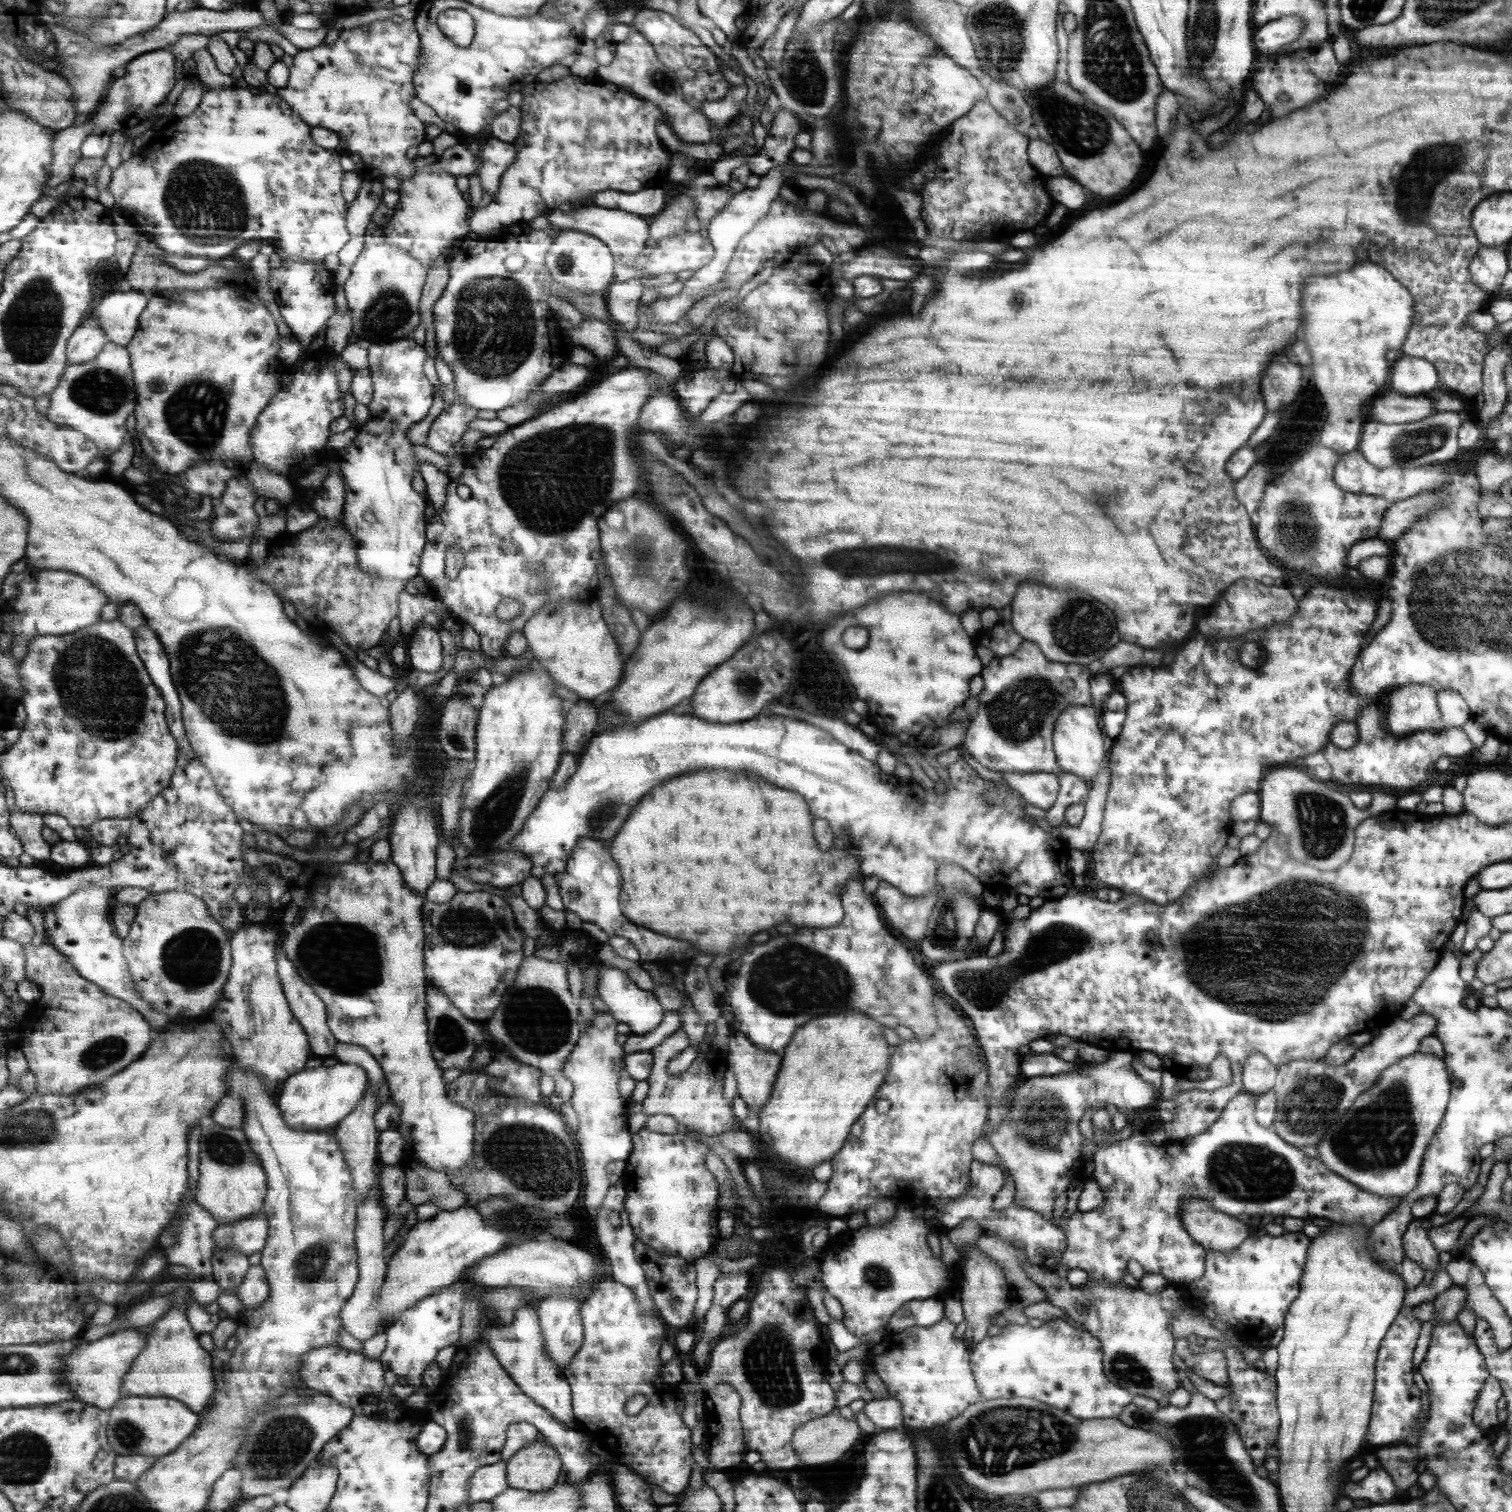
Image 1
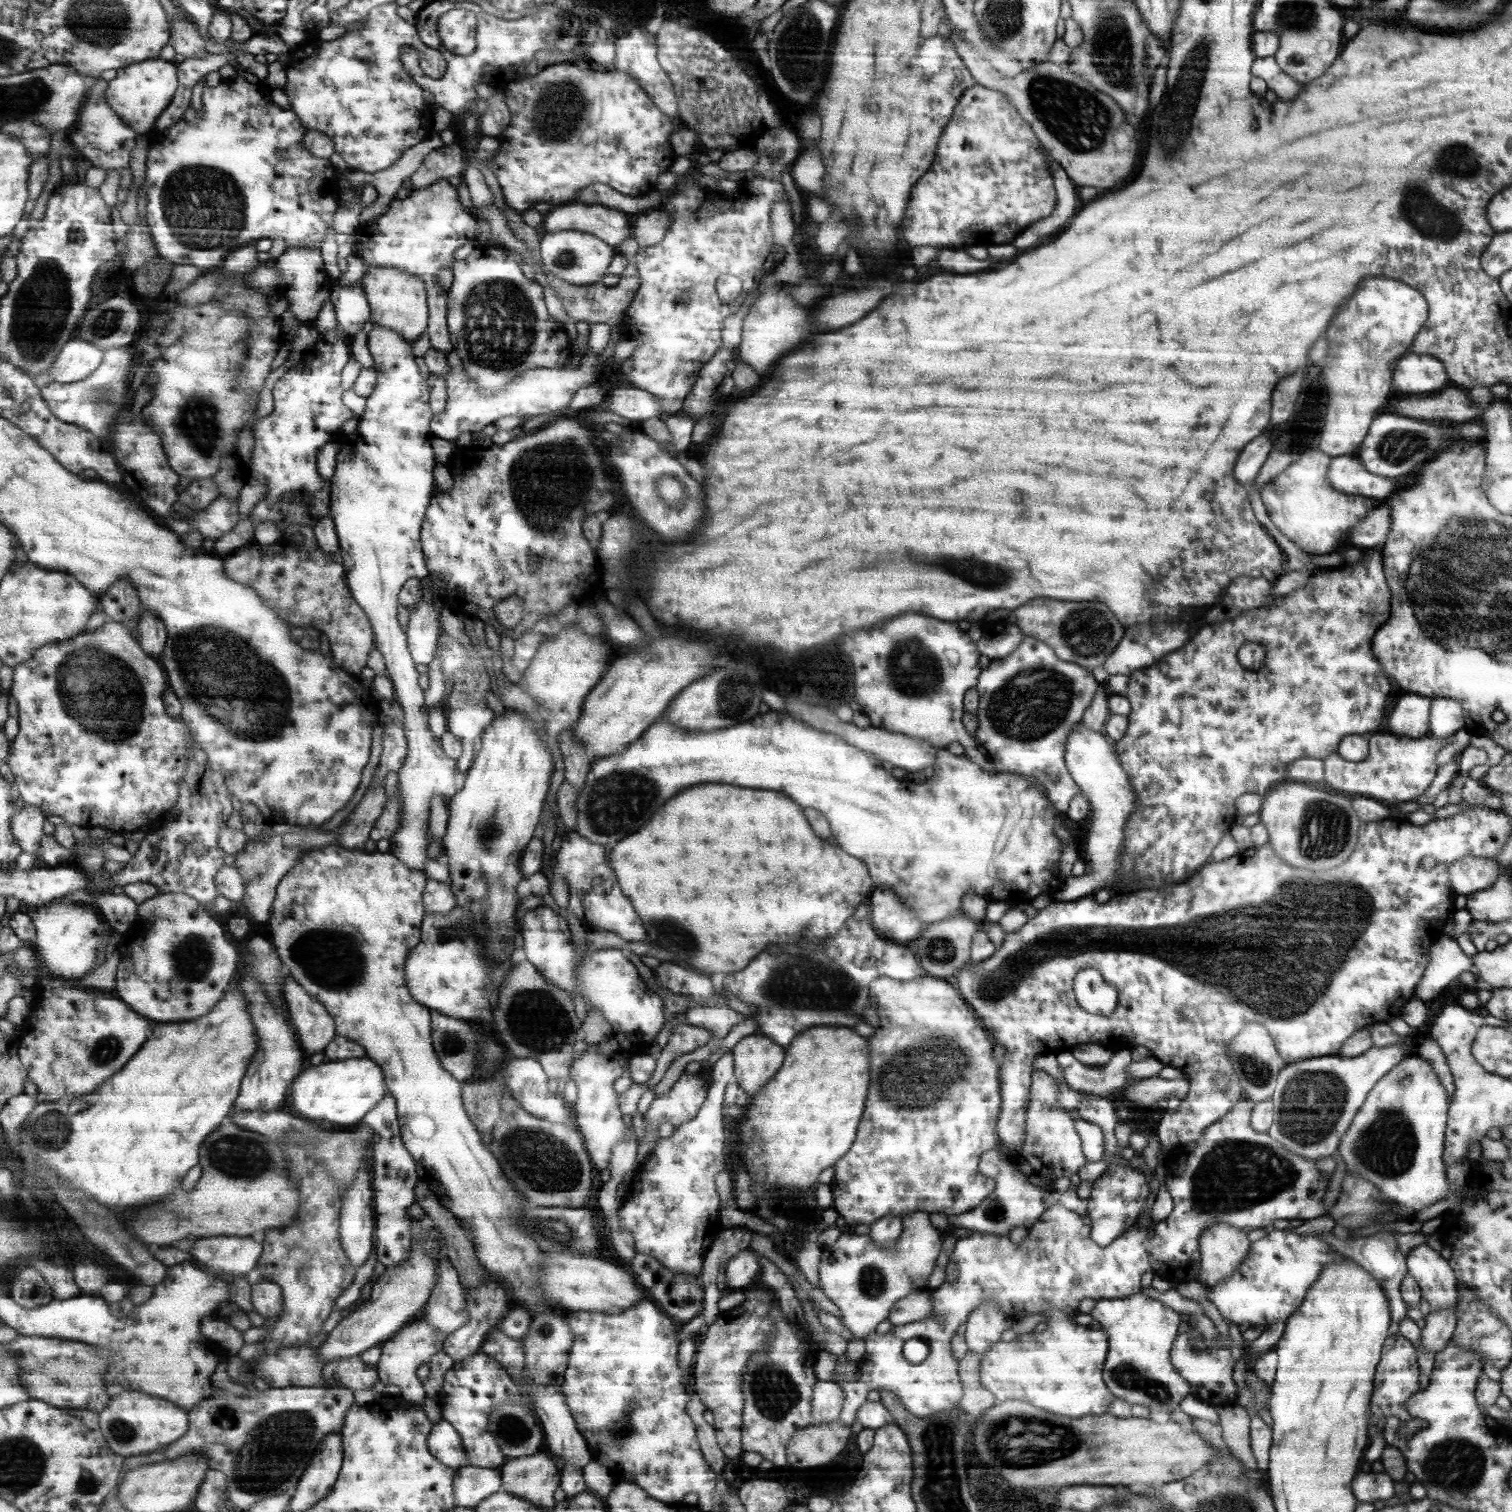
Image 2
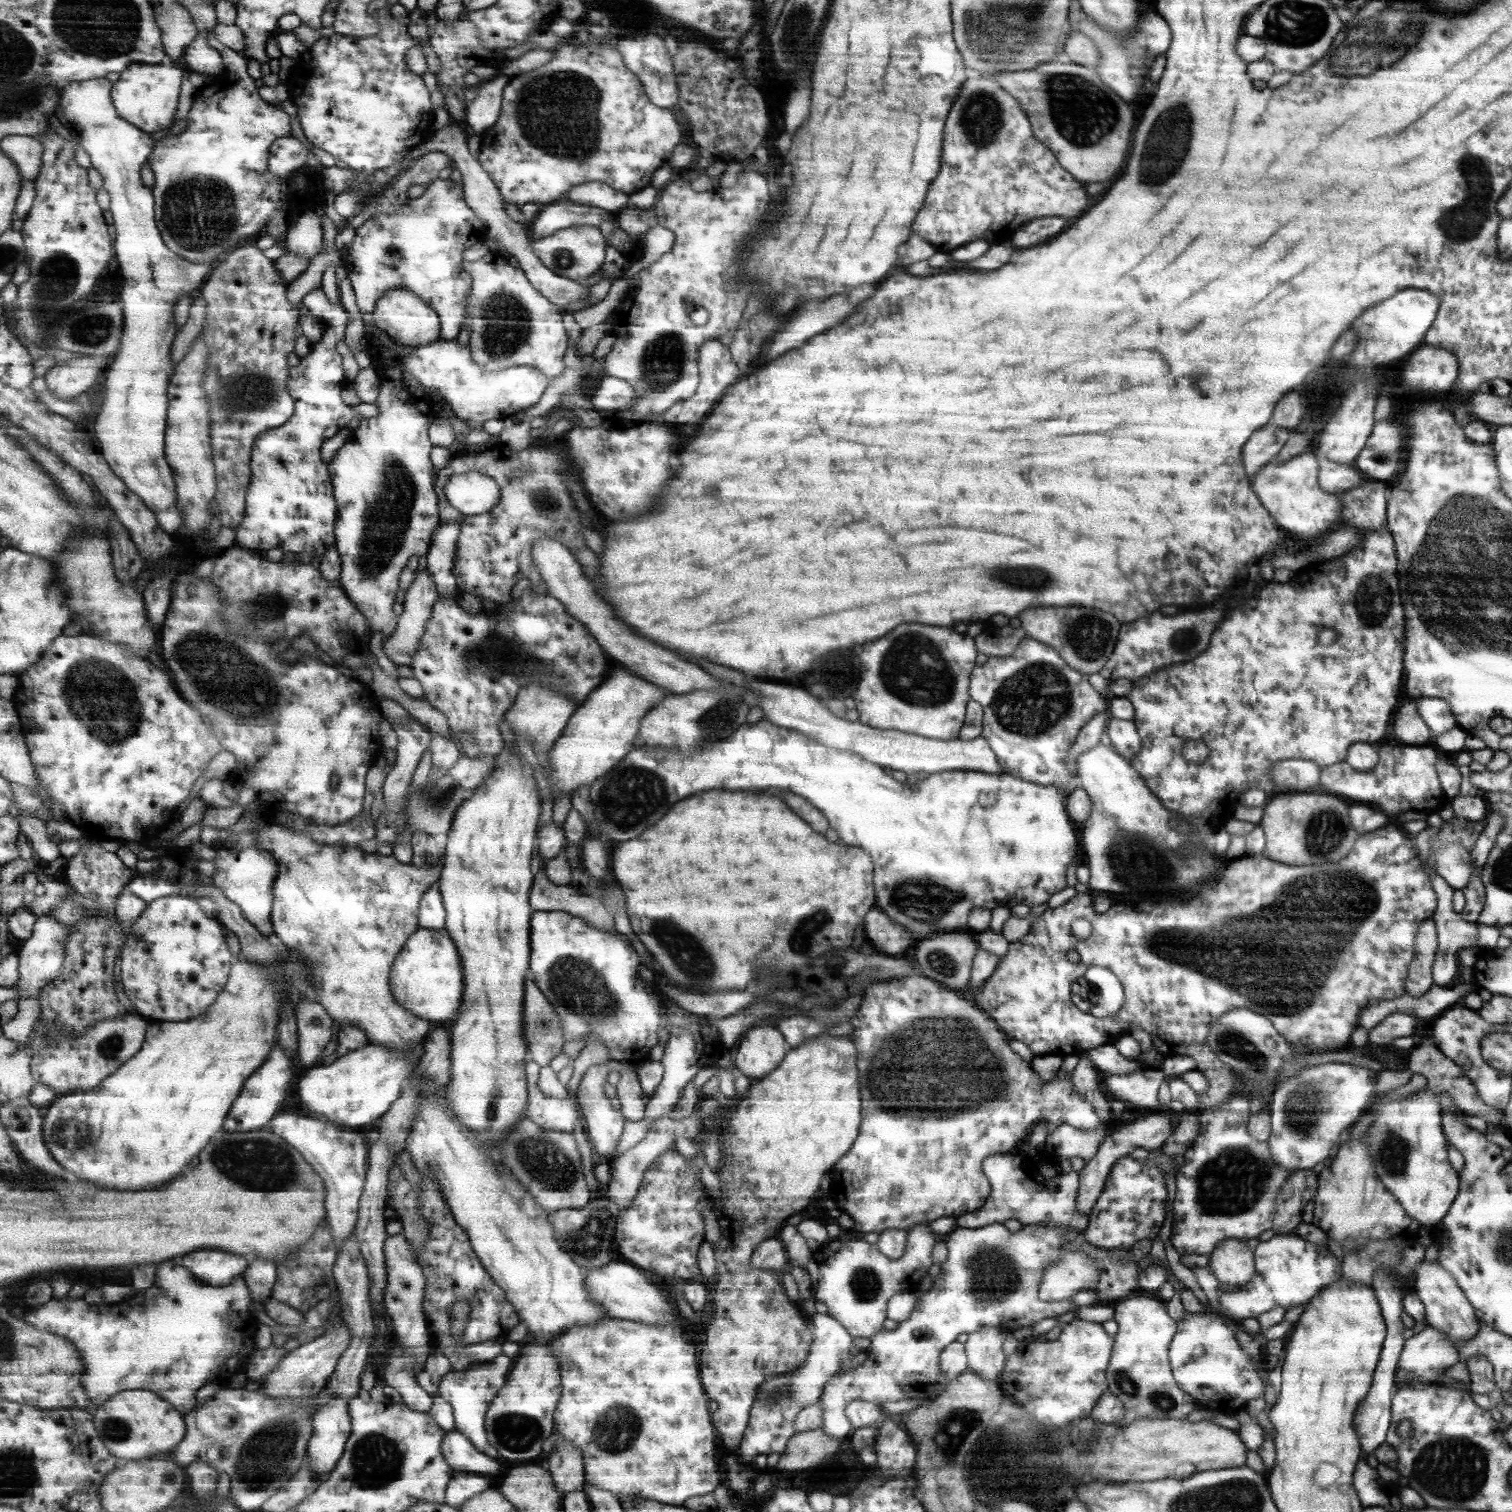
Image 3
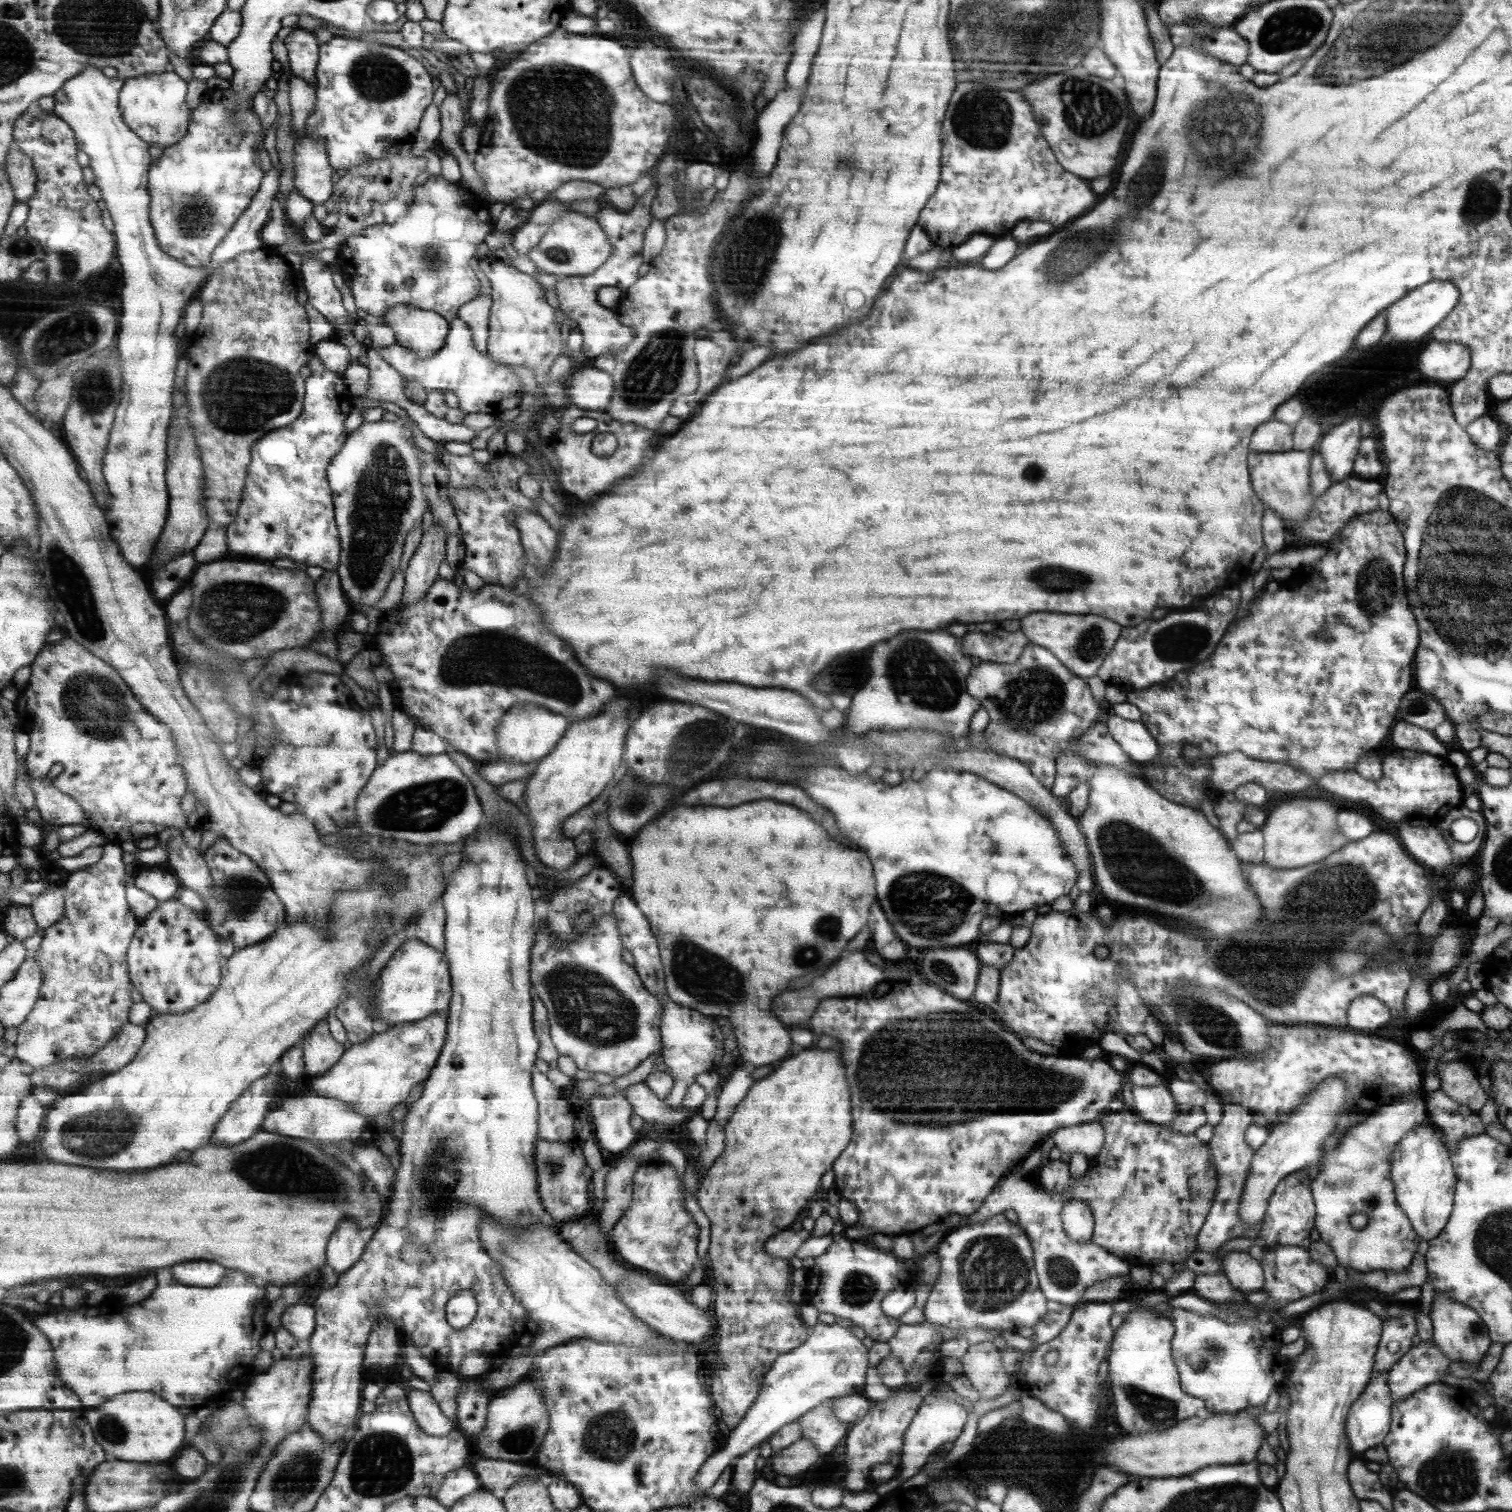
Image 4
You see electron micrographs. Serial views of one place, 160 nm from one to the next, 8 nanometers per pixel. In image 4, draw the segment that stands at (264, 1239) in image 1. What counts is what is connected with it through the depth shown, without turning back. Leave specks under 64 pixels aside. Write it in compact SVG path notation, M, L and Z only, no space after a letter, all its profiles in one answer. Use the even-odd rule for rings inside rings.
M185 1262L173 1266L173 1274L187 1286L214 1287L221 1284L227 1268L217 1262Z

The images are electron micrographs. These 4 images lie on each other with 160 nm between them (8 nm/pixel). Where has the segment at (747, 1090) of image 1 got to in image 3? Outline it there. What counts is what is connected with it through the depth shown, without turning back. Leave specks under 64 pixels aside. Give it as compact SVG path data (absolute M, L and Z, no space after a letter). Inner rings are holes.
M773 1028L741 1031L738 1044L732 1049L733 1067L756 1081L767 1076L782 1062L787 1050L781 1034Z

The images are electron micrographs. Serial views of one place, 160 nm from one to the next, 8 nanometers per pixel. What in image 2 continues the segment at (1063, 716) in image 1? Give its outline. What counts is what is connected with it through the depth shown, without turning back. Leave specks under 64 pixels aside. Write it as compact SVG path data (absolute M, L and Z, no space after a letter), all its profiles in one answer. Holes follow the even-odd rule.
M1081 721L1076 722L1065 741L1064 765L1073 782L1080 787L1080 794L1088 800L1091 809L1091 823L1084 842L1080 846L1080 856L1084 858L1087 868L1091 868L1091 871L1078 877L1071 876L1069 880L1073 884L1063 882L1063 886L1053 894L1053 898L1059 902L1069 902L1091 896L1095 890L1103 886L1111 886L1113 882L1124 884L1123 878L1128 874L1123 873L1121 864L1117 866L1117 862L1120 862L1121 852L1123 852L1119 850L1123 850L1125 825L1132 814L1132 806L1135 805L1135 794L1132 793L1131 782L1128 782L1128 775L1125 774L1117 758L1116 741L1107 738L1103 730L1098 733L1089 730L1089 727L1086 727Z

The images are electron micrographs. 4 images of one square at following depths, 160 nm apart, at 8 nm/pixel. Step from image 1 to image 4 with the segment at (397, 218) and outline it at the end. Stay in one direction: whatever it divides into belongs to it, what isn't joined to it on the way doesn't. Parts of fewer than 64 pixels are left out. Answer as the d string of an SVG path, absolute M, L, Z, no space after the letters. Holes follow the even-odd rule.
M430 175L425 183L416 187L415 204L411 207L411 211L405 216L402 216L395 224L376 224L375 226L361 230L362 233L360 235L345 239L342 246L344 247L343 254L348 264L342 269L342 274L350 278L350 288L355 298L355 305L368 314L377 317L383 316L397 305L411 305L421 310L433 310L443 315L445 318L454 318L454 316L459 316L462 306L467 305L471 301L480 299L479 292L481 292L481 282L479 282L479 278L477 278L477 274L475 274L475 269L469 266L469 262L471 262L471 257L481 255L484 246L483 240L485 240L487 234L491 234L491 232L495 230L495 221L491 219L491 212L489 212L486 206L477 203L476 200L473 200L472 196L473 193L470 192L466 184L462 182L449 182L445 180L442 175Z

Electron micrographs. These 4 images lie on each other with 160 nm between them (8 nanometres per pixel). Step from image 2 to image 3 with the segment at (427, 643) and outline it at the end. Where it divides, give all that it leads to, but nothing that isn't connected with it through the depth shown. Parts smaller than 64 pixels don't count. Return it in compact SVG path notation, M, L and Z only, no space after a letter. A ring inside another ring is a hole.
M427 567L420 570L419 577L414 580L412 587L406 593L404 611L398 617L398 627L396 632L388 640L383 643L383 652L387 654L387 658L397 665L411 666L415 660L418 650L420 650L421 641L428 630L429 623L433 618L433 608L440 599L440 593L437 590L437 583L433 579L433 575L429 573Z

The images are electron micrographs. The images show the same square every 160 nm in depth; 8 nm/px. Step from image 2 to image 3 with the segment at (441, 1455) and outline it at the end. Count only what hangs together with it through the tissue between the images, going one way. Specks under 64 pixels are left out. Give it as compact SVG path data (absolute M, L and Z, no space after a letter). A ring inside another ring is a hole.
M457 1430L447 1431L443 1442L444 1457L448 1465L456 1471L465 1471L489 1476L499 1485L509 1465L483 1454L471 1439Z

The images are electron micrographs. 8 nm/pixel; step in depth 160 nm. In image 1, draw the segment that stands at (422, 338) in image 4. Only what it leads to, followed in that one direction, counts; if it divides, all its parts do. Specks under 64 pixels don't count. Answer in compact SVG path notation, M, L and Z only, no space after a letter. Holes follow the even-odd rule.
M373 222L369 224L364 236L363 252L350 263L350 266L350 277L343 286L347 307L352 312L352 334L358 337L358 342L369 347L373 344L389 344L411 338L413 330L421 322L419 300L423 294L423 286L427 282L427 268L413 254L392 245L386 239L386 230Z

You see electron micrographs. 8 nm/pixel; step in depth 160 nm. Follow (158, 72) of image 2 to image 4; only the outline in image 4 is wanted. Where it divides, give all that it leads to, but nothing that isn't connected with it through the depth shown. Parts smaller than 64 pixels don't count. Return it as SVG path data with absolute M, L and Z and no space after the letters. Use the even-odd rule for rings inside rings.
M176 72L165 74L143 74L139 78L124 80L120 94L121 114L124 121L139 134L145 142L159 144L167 148L181 142L188 134L189 120L193 110L187 107L187 82Z

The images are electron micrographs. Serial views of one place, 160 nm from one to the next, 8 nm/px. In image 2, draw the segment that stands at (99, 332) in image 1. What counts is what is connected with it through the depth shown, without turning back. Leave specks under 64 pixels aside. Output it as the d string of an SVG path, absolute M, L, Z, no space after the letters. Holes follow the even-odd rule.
M73 337L47 372L53 381L79 382L94 373L103 362L104 351L81 337Z

